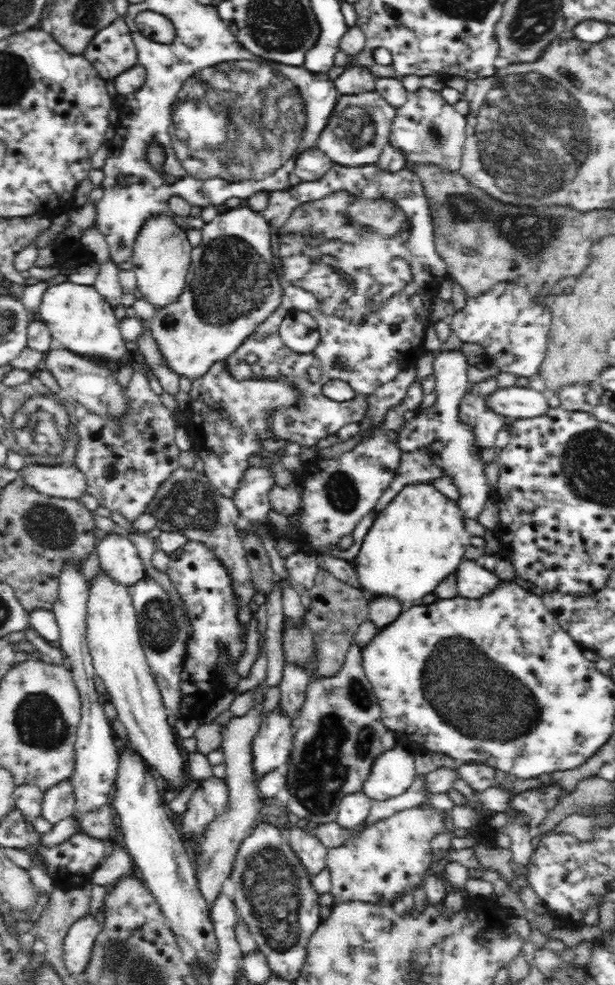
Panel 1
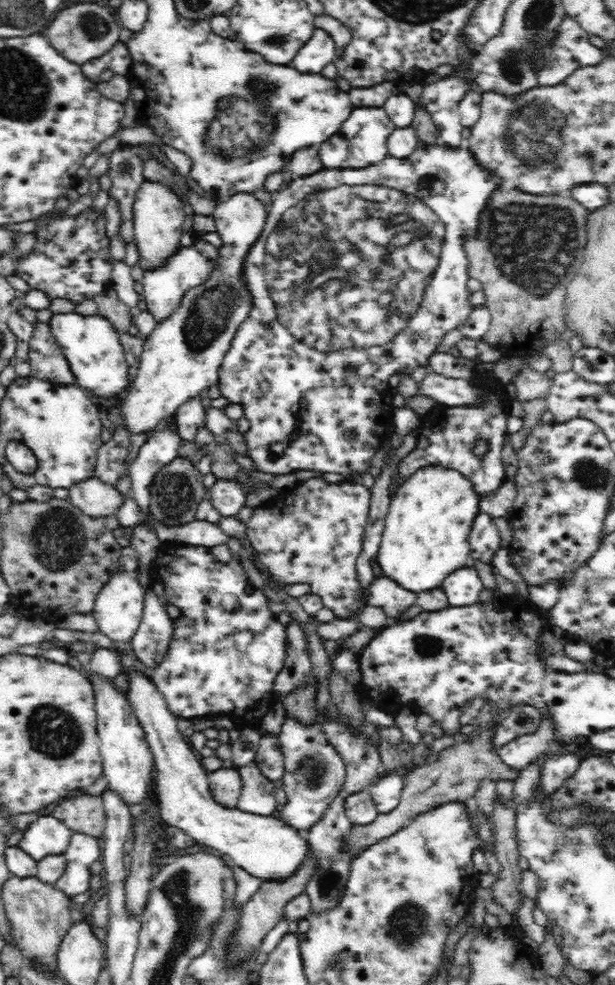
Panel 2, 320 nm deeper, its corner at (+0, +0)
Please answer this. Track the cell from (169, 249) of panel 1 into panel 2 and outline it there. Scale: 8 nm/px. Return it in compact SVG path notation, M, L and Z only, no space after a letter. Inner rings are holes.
M145 181L138 188L137 197L133 204L134 217L134 244L138 248L138 266L146 271L158 271L166 268L171 258L180 253L182 244L182 224L184 224L182 201L171 191L168 186Z

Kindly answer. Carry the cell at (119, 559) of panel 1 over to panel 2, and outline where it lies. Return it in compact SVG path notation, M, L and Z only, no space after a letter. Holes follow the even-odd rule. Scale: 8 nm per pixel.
M122 566L117 571L112 571L107 581L99 588L91 613L96 619L99 632L108 636L113 641L130 642L135 630L139 627L143 615L143 602L145 592L134 574L130 574Z

